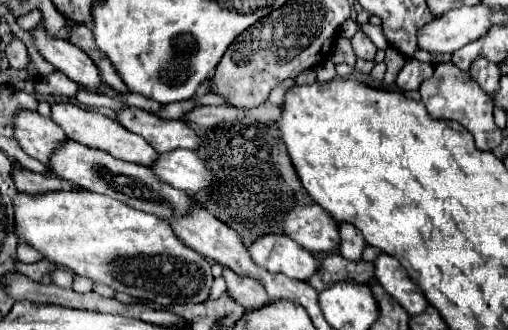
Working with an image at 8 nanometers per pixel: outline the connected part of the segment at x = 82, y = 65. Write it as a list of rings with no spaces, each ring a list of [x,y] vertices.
[[[40,24],[30,30],[30,36],[38,48],[38,52],[60,72],[64,72],[70,80],[74,80],[80,88],[92,94],[100,94],[102,88],[102,78],[100,72],[96,70],[96,64],[82,52],[72,46],[72,42],[50,38],[44,34],[46,30],[40,30]]]

